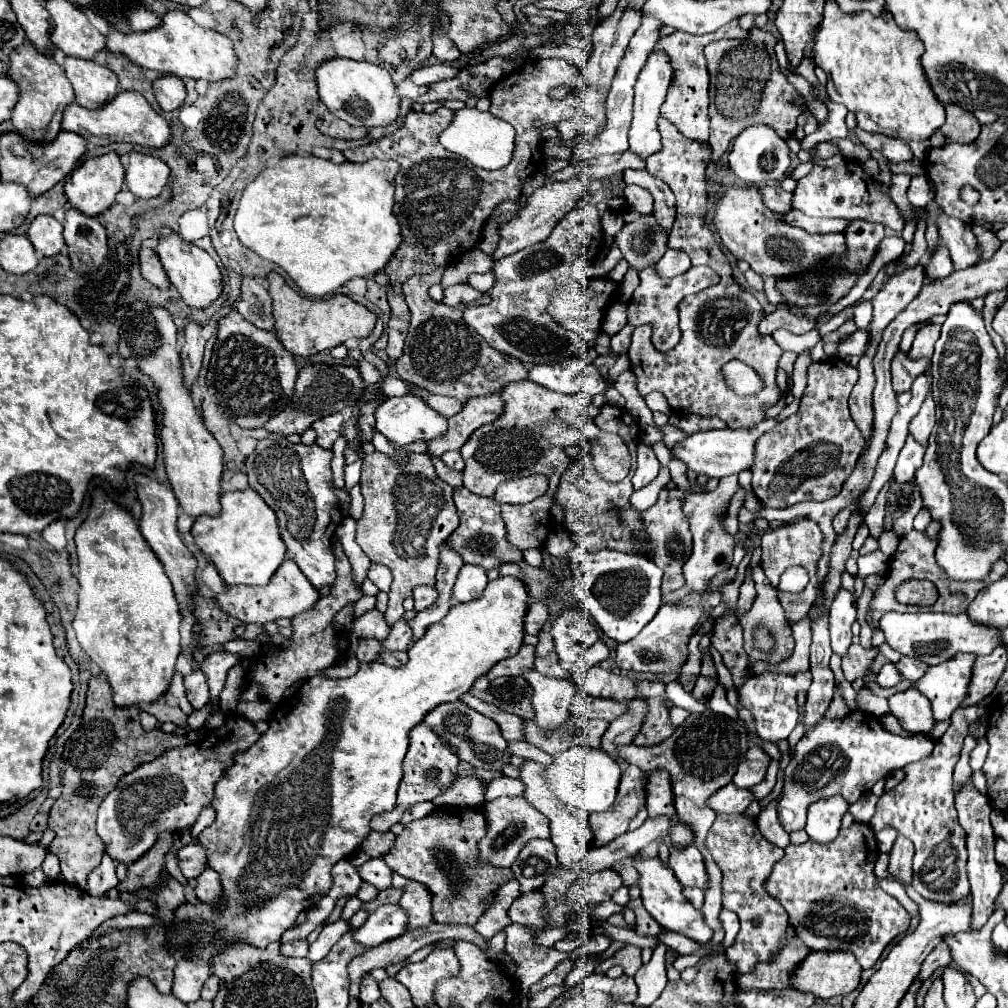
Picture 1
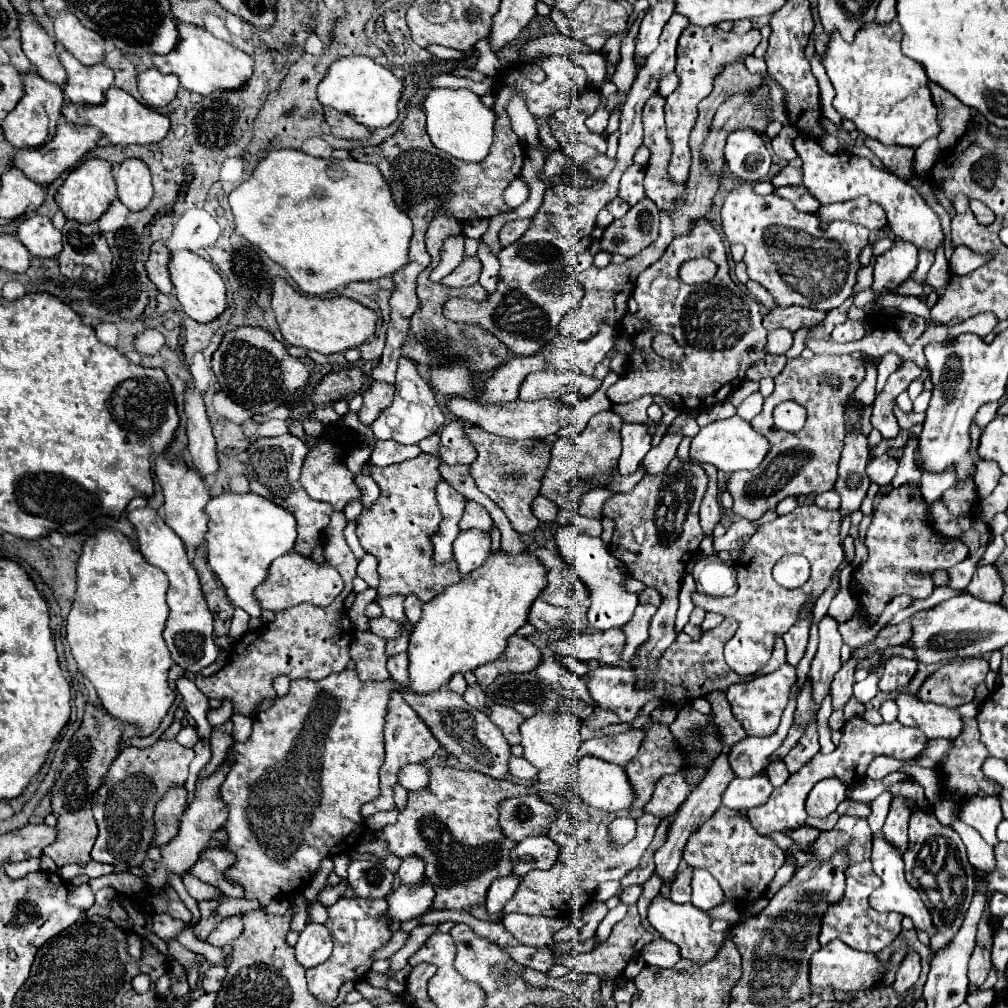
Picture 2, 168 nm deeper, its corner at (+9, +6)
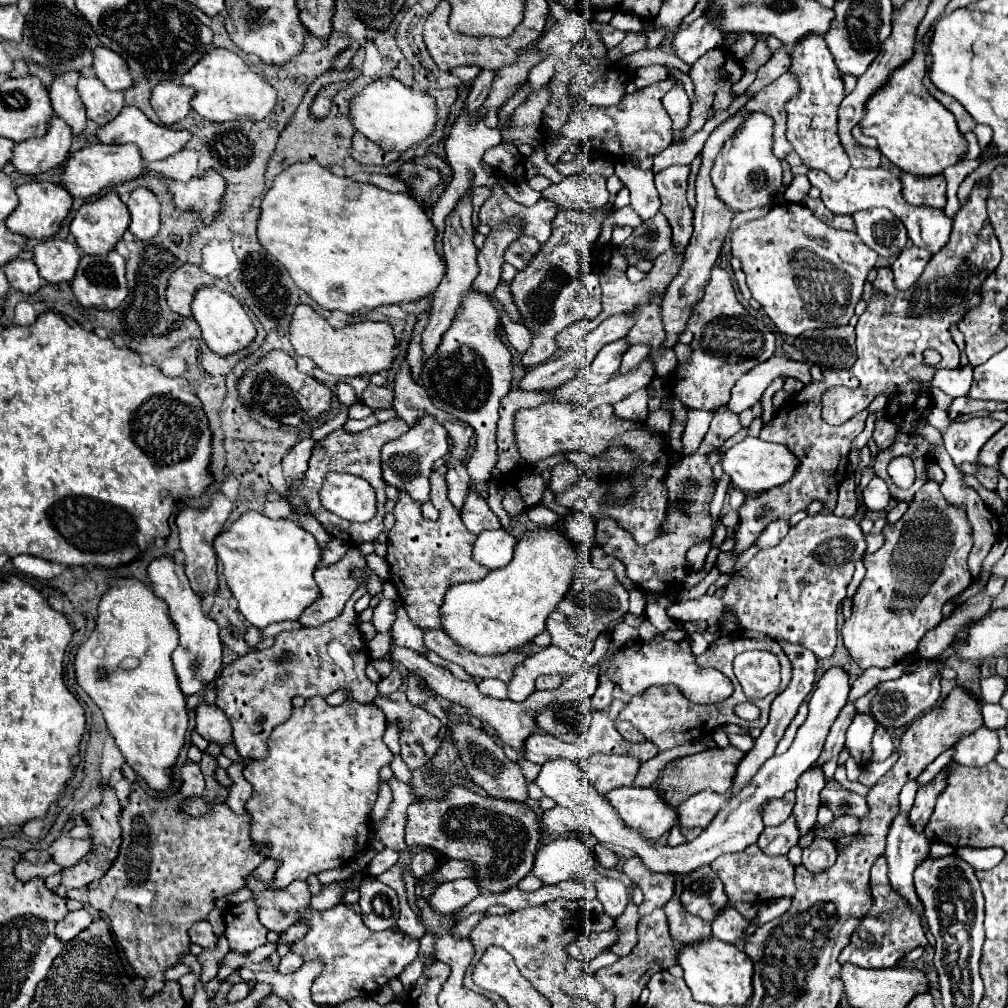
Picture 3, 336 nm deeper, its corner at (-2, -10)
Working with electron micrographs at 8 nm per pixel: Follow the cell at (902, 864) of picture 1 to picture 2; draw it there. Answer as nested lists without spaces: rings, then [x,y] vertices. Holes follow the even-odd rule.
[[[897,796],[891,802],[885,826],[883,826],[883,834],[887,836],[887,840],[891,840],[891,844],[895,844],[899,848],[899,854],[903,854],[907,850],[907,824],[909,824],[909,808],[905,804],[905,798]]]

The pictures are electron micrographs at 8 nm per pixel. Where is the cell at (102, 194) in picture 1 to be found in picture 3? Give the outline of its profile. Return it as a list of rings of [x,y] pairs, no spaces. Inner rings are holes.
[[[110,192],[96,202],[86,202],[70,224],[76,244],[86,254],[106,254],[114,250],[130,224],[130,212],[116,192]]]

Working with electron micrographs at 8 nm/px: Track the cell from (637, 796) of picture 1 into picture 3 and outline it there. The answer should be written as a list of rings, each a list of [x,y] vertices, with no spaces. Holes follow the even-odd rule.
[[[736,746],[728,748],[716,748],[716,750],[704,750],[694,756],[684,756],[680,760],[674,760],[666,766],[662,776],[658,778],[658,792],[670,802],[670,804],[680,804],[688,796],[700,792],[700,790],[714,790],[714,792],[728,792],[730,790],[730,780],[734,780],[734,764],[742,760],[746,752],[738,750]]]

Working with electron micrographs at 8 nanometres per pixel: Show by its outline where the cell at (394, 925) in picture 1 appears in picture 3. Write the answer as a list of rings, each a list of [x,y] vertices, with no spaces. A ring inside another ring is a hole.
[[[466,878],[466,880],[454,880],[454,882],[440,884],[434,890],[434,894],[428,898],[428,902],[436,912],[448,914],[448,912],[458,912],[462,906],[472,902],[478,894],[480,894],[480,888],[476,880]]]

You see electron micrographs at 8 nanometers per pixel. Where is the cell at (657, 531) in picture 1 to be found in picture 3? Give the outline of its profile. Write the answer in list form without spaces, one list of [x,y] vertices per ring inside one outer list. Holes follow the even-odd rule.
[[[722,406],[714,412],[714,420],[710,424],[710,430],[706,432],[702,444],[694,450],[694,454],[680,458],[666,476],[666,488],[674,492],[674,500],[670,500],[668,512],[666,512],[666,524],[662,528],[662,534],[648,542],[646,546],[638,546],[630,532],[624,532],[618,524],[614,524],[612,518],[598,520],[596,522],[596,548],[602,548],[606,554],[616,556],[624,566],[630,580],[638,584],[642,592],[658,592],[658,594],[676,594],[682,590],[684,578],[688,576],[688,564],[686,564],[686,550],[694,546],[696,542],[706,540],[712,534],[712,522],[708,512],[704,512],[704,500],[706,496],[714,496],[712,486],[712,466],[708,462],[708,454],[718,450],[728,438],[732,438],[742,428],[738,414],[730,412],[728,406]]]

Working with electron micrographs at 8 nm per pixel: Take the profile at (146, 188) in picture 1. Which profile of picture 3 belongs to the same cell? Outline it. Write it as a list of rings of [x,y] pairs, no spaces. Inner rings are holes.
[[[136,188],[130,194],[128,210],[132,214],[130,232],[138,240],[150,240],[150,238],[154,238],[158,234],[160,202],[148,188]]]

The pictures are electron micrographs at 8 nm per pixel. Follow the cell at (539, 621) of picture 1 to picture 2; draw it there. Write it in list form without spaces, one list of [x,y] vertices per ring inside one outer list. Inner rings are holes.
[[[537,598],[529,610],[529,624],[537,630],[537,632],[549,632],[557,626],[561,626],[563,622],[569,620],[569,610],[567,608],[557,608],[551,606],[547,602],[543,602],[541,598]]]

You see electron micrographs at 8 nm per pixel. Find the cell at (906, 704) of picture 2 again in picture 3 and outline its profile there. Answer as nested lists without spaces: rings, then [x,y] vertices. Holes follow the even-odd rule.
[[[982,726],[970,736],[962,736],[954,748],[956,748],[954,754],[956,762],[964,766],[986,766],[1000,752],[998,732]]]

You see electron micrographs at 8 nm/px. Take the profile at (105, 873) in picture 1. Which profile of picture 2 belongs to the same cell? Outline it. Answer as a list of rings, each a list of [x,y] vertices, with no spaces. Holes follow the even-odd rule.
[[[81,884],[79,888],[69,890],[69,902],[87,910],[87,908],[91,908],[95,904],[95,894],[93,894],[89,884]]]

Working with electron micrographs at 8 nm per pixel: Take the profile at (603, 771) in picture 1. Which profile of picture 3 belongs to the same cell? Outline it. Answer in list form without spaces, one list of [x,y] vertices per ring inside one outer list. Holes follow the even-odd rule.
[[[622,786],[606,794],[608,802],[618,810],[626,826],[650,840],[662,838],[678,822],[676,808],[652,788]]]

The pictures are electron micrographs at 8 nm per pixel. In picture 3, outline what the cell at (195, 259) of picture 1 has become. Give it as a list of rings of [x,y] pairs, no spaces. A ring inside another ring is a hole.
[[[206,286],[206,288],[198,290],[198,294],[192,302],[192,316],[202,328],[204,342],[218,356],[236,354],[236,352],[244,350],[246,346],[250,346],[256,338],[256,328],[250,320],[250,316],[246,314],[246,310],[240,306],[240,302],[236,298],[222,292],[218,286]]]

